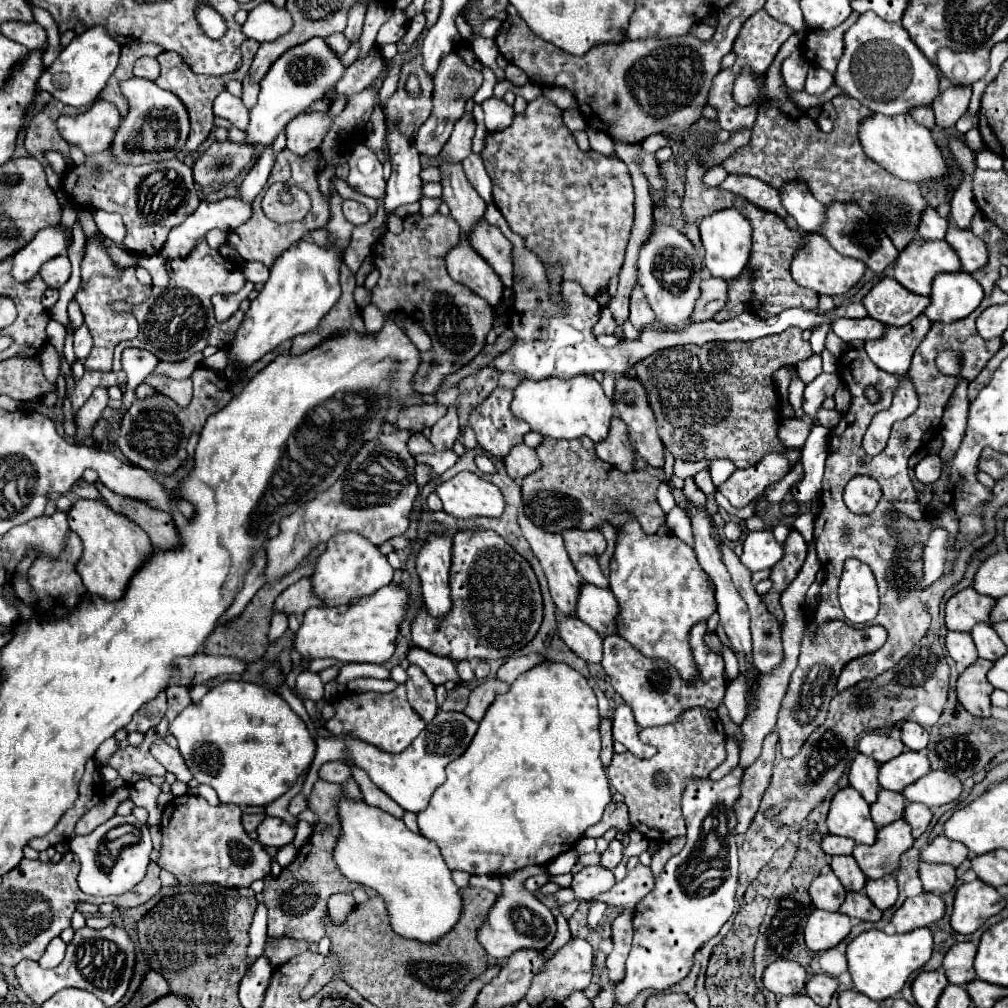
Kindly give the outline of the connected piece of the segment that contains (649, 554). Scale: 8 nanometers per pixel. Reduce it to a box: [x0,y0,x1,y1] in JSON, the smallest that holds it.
[609,520,715,682]

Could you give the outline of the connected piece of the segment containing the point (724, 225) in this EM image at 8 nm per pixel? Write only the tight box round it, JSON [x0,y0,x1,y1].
[699,208,751,280]

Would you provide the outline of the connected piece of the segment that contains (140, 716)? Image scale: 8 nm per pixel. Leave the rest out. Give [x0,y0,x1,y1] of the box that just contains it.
[125,692,167,732]

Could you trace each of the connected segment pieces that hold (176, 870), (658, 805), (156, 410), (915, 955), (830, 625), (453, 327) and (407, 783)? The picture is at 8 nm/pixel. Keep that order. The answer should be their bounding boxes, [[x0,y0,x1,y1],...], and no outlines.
[[159,794,271,888],[607,708,725,842],[117,367,235,476],[847,928,933,1000],[775,606,887,758],[371,212,495,394],[309,712,477,812]]

